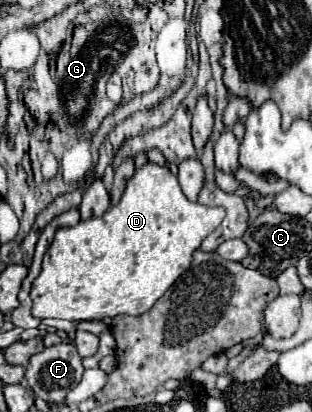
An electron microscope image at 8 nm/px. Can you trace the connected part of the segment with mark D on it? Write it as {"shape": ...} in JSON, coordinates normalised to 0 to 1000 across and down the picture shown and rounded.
{"shape":[[[468,396],[436,410],[404,444],[391,483],[333,522],[250,536],[231,551],[192,551],[179,561],[173,585],[141,619],[135,658],[96,701],[103,765],[122,774],[186,769],[218,779],[327,779],[391,760],[468,760],[609,648],[615,614],[641,600],[647,580],[712,541],[718,522],[712,502],[654,502],[603,488],[571,449],[571,434],[532,400]]]}

